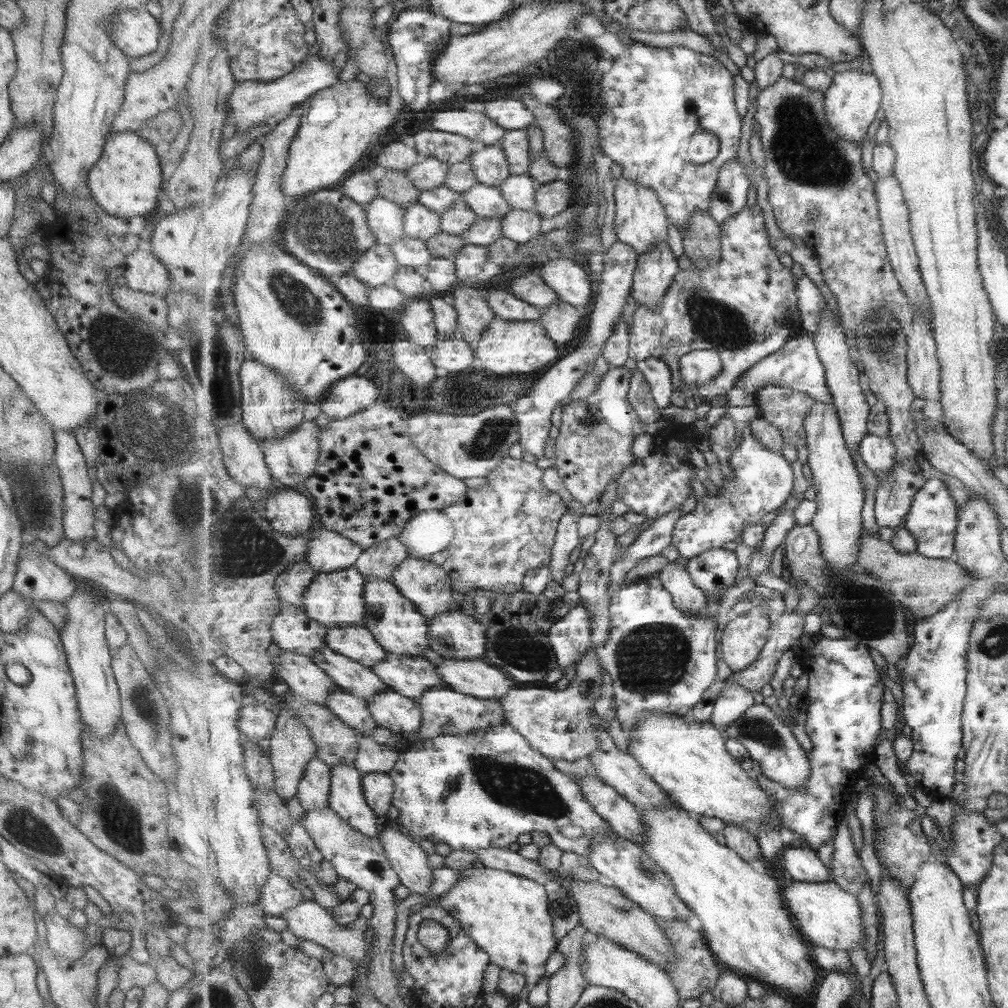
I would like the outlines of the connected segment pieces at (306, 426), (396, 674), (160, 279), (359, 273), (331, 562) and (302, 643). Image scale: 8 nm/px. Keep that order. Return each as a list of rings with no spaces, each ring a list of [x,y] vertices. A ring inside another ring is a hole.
[[[303,422],[297,429],[292,430],[283,438],[263,441],[261,446],[263,446],[267,464],[274,478],[284,484],[285,487],[307,484],[308,478],[311,478],[318,470],[320,433],[321,429],[316,422]]]
[[[390,654],[387,660],[372,669],[390,689],[407,698],[419,700],[426,690],[448,687],[443,676],[437,674],[437,665],[423,655]]]
[[[133,250],[125,256],[123,278],[128,289],[165,296],[166,286],[169,284],[167,269],[157,261],[151,252]]]
[[[378,243],[355,263],[352,274],[370,288],[393,284],[400,268],[399,260],[395,255],[390,245]]]
[[[319,522],[312,527],[314,538],[309,543],[307,561],[318,572],[331,574],[355,566],[364,548],[345,538],[340,532],[333,532]]]
[[[281,602],[279,616],[271,623],[274,643],[283,651],[311,657],[323,651],[327,644],[328,629],[309,618],[304,607]]]

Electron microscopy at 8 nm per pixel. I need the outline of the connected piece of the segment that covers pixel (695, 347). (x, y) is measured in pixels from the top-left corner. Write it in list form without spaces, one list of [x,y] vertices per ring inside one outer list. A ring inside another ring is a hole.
[[[755,202],[754,205],[745,207],[739,214],[731,216],[729,220],[726,220],[724,224],[721,224],[721,228],[723,231],[721,264],[717,267],[709,267],[707,269],[699,269],[692,266],[692,269],[681,270],[676,277],[676,282],[672,284],[668,294],[664,296],[664,299],[659,303],[657,308],[651,310],[642,304],[637,304],[638,308],[633,315],[633,325],[630,327],[630,358],[637,362],[647,360],[651,357],[663,359],[663,362],[667,363],[667,366],[669,366],[673,373],[675,391],[683,392],[687,396],[703,396],[703,398],[707,398],[709,402],[713,402],[715,398],[719,398],[720,396],[726,397],[733,388],[740,384],[740,379],[743,374],[748,370],[751,370],[751,368],[753,368],[760,360],[767,358],[767,356],[771,356],[774,352],[783,348],[793,337],[796,337],[799,332],[803,331],[801,311],[798,307],[798,294],[796,293],[797,279],[793,276],[793,272],[790,270],[791,268],[785,268],[785,266],[779,262],[780,254],[770,245],[771,238],[769,238],[767,228],[765,228],[765,216],[763,216],[763,210],[761,210],[759,204]],[[694,353],[714,353],[721,355],[724,364],[721,374],[713,382],[710,382],[705,386],[689,386],[683,380],[680,371],[680,361],[683,356]]]

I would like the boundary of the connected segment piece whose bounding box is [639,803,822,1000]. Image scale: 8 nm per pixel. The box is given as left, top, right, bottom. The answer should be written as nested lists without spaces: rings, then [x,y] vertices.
[[[674,804],[661,808],[643,810],[646,822],[646,842],[641,845],[658,865],[674,880],[677,894],[697,914],[703,926],[708,947],[712,949],[722,967],[745,977],[759,981],[764,986],[781,992],[789,992],[801,1000],[813,992],[815,984],[821,979],[821,972],[812,957],[812,945],[793,922],[792,912],[783,904],[781,884],[770,874],[763,875],[753,870],[748,861],[741,858],[726,844],[719,844],[701,826],[694,816]]]

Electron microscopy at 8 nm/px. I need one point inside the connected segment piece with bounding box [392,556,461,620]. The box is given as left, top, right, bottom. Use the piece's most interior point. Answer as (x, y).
(429, 586)

